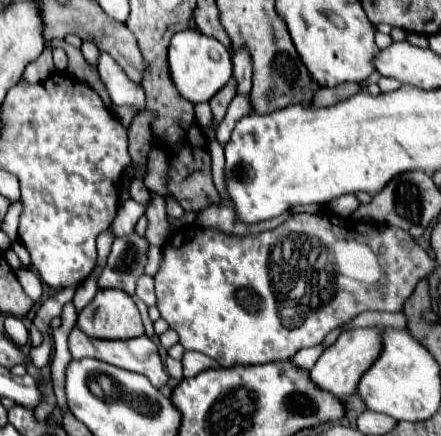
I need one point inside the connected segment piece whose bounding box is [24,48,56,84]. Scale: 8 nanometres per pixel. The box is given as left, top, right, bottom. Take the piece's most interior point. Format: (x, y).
(43, 68)

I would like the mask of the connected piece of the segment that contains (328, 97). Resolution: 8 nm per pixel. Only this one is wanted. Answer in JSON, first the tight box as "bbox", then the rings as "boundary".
{"bbox":[310,82,360,108],"boundary":[[[346,82],[346,84],[340,84],[336,88],[318,88],[310,106],[314,106],[314,108],[334,106],[336,102],[342,102],[342,100],[346,100],[358,92],[360,92],[360,86],[354,82]]]}

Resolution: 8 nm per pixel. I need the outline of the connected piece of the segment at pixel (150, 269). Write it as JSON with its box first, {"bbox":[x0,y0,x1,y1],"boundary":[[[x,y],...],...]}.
{"bbox":[145,246,162,277],"boundary":[[[151,246],[147,256],[148,261],[145,266],[145,274],[153,277],[160,268],[160,262],[162,261],[162,248]]]}

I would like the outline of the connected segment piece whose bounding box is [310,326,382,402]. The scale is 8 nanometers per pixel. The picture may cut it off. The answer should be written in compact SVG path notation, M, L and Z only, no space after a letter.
M378 326L352 328L348 332L342 332L340 338L330 348L326 348L326 352L318 358L316 366L310 370L310 378L320 390L328 390L344 402L356 392L360 376L376 362L380 352L382 352L382 330Z

